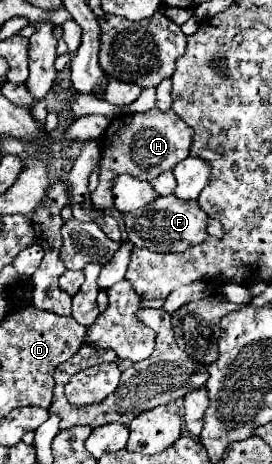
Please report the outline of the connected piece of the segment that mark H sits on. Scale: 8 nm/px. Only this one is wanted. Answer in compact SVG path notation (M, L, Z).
M157 108L141 114L123 114L113 118L111 126L101 136L101 162L99 162L99 186L91 192L91 202L97 210L111 210L113 184L119 174L129 174L139 180L153 180L165 170L173 170L181 160L189 156L193 130L179 120L173 110L161 112Z

